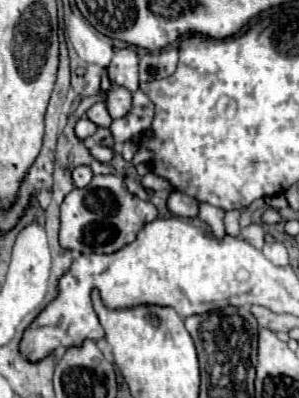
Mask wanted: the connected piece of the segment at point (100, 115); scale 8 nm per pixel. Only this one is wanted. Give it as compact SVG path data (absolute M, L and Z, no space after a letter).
M97 101L87 113L85 113L87 117L89 117L89 121L93 121L95 125L99 125L99 127L109 127L111 125L111 117L109 117L109 113L107 113L107 107L105 107L105 103L103 101Z

